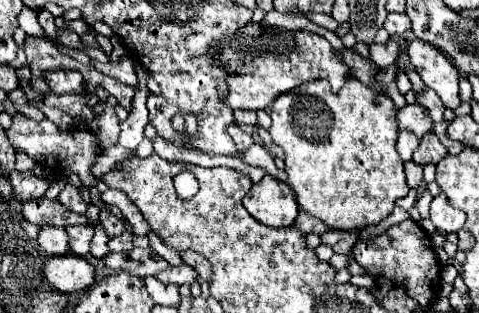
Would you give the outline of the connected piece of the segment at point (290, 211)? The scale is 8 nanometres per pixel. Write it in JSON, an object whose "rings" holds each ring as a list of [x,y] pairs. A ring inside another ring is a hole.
{"rings":[[[265,175],[249,189],[243,205],[257,221],[269,227],[291,227],[299,213],[293,189],[271,175]]]}

